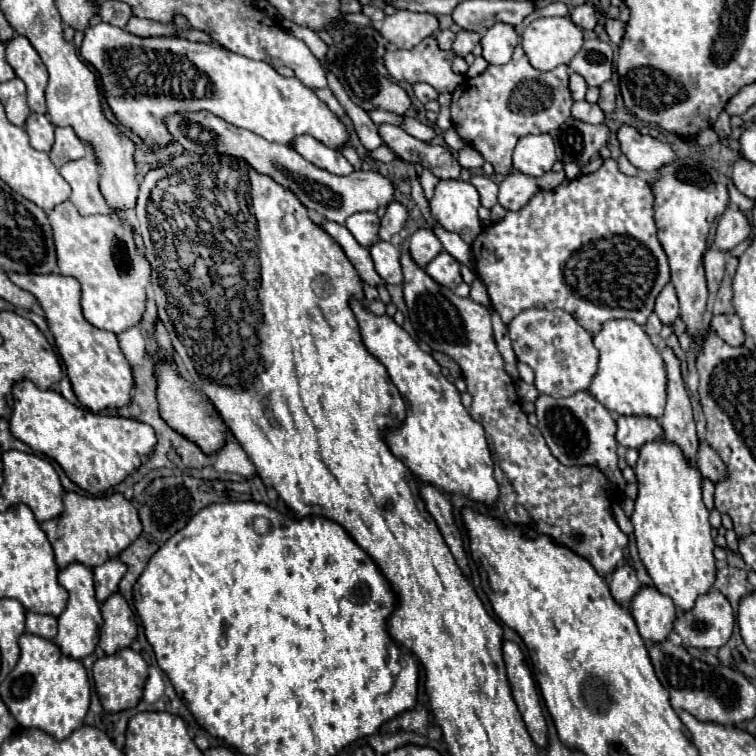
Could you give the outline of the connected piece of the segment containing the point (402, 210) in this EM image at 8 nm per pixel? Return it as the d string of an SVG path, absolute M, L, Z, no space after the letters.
M390 202L388 210L382 218L382 224L380 224L380 238L390 240L394 234L398 234L402 230L406 220L408 220L408 208L400 202Z

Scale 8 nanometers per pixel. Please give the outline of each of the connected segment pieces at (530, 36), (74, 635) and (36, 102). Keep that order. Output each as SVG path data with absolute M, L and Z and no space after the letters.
M536 18L522 32L522 48L530 64L548 72L560 64L568 64L584 44L582 28L570 18Z
M70 564L68 568L60 570L58 582L66 588L68 592L68 604L66 610L58 616L58 634L56 634L56 644L60 646L62 654L68 654L68 658L86 658L94 652L98 644L98 634L102 626L102 616L100 616L100 606L94 598L94 580L92 580L92 570L86 568L84 564Z
M14 36L6 44L6 58L16 76L26 84L30 110L46 114L44 88L48 82L48 72L44 72L44 62L40 60L34 46L24 36Z

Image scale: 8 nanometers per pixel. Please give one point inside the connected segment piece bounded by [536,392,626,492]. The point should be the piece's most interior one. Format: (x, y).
(578, 430)

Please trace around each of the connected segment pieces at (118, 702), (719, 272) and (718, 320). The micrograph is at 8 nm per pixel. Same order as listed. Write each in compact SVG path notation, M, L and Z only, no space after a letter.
M124 648L112 656L104 656L104 658L96 660L94 668L92 668L92 678L94 678L96 694L102 702L102 708L110 714L116 714L120 710L134 708L140 702L142 692L144 692L144 682L148 678L148 664L144 662L144 658L138 652Z
M710 248L704 256L704 268L706 268L706 280L708 280L708 290L710 294L714 294L724 278L724 262L726 262L726 254Z
M720 314L714 316L710 322L712 330L730 346L742 346L744 342L744 332L742 332L742 322L736 314Z

